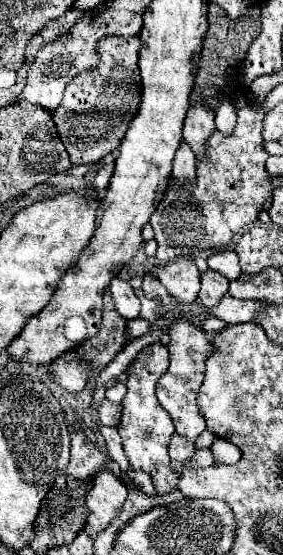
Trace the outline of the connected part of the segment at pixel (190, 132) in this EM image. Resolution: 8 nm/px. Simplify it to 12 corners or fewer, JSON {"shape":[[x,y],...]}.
{"shape":[[192,105],[184,121],[184,141],[196,159],[216,129],[214,113]]}

